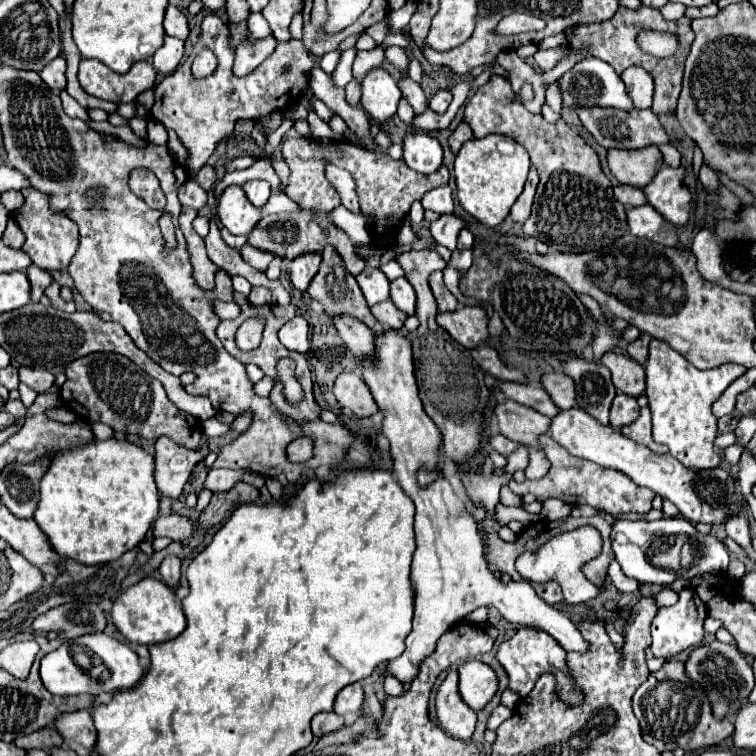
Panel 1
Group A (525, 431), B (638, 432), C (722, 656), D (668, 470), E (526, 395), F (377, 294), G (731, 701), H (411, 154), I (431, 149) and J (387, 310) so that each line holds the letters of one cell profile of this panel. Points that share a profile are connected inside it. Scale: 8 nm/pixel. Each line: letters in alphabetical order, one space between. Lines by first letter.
A
B
C G
D
E
F
H I
J

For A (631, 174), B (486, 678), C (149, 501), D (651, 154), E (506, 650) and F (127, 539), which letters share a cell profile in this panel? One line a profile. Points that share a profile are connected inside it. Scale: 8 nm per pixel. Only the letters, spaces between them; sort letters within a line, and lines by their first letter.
A D
B
C F
E

